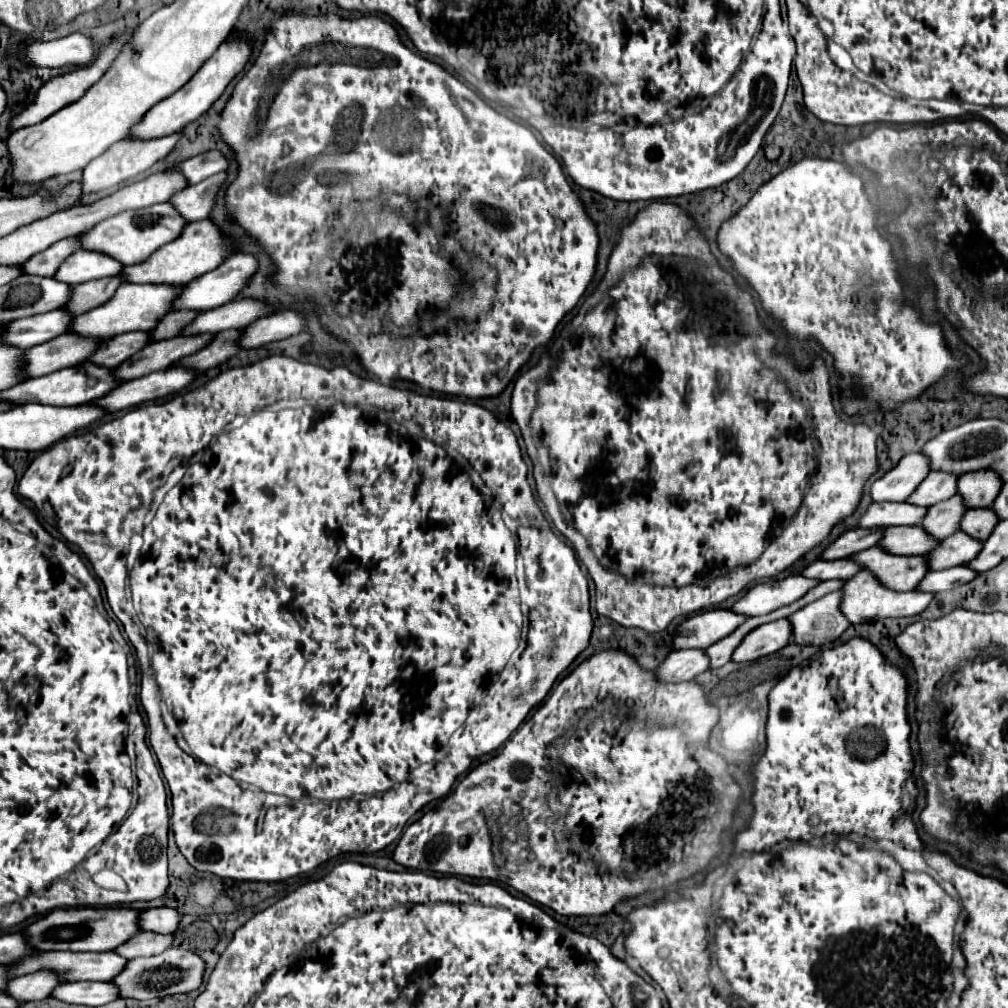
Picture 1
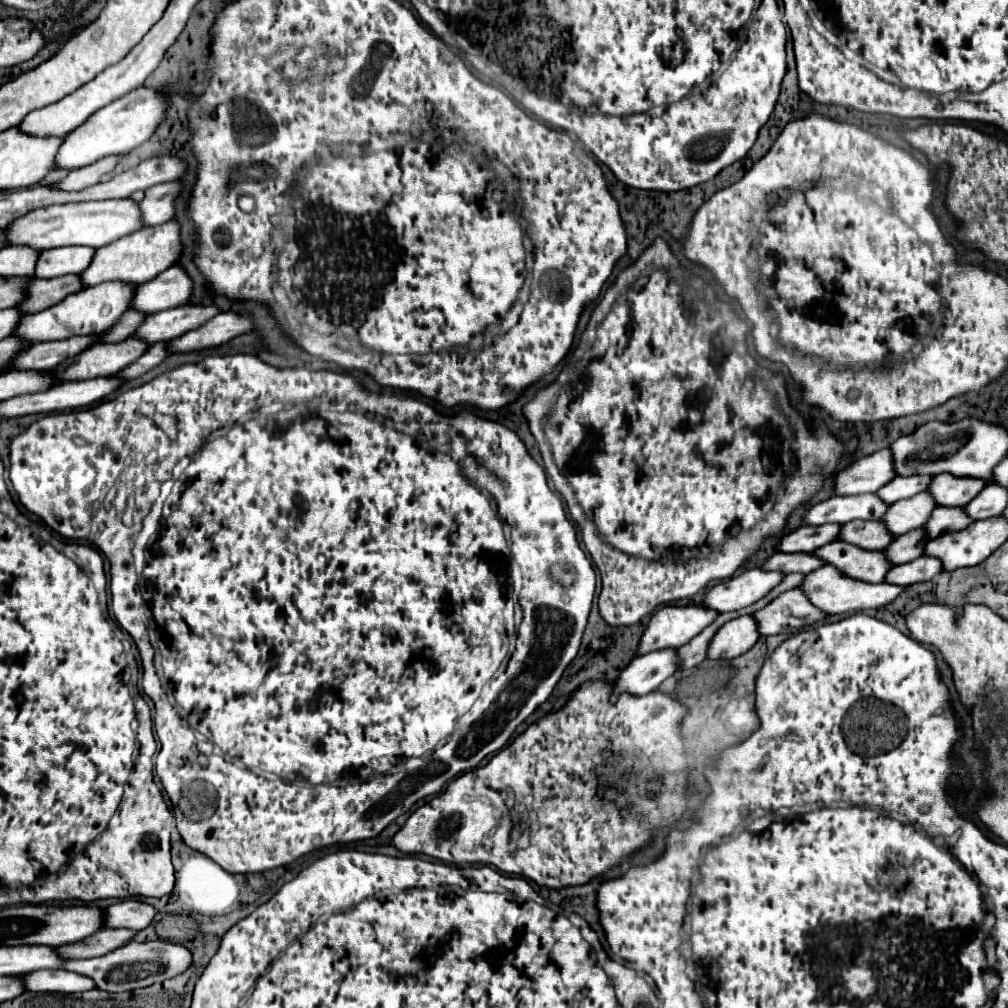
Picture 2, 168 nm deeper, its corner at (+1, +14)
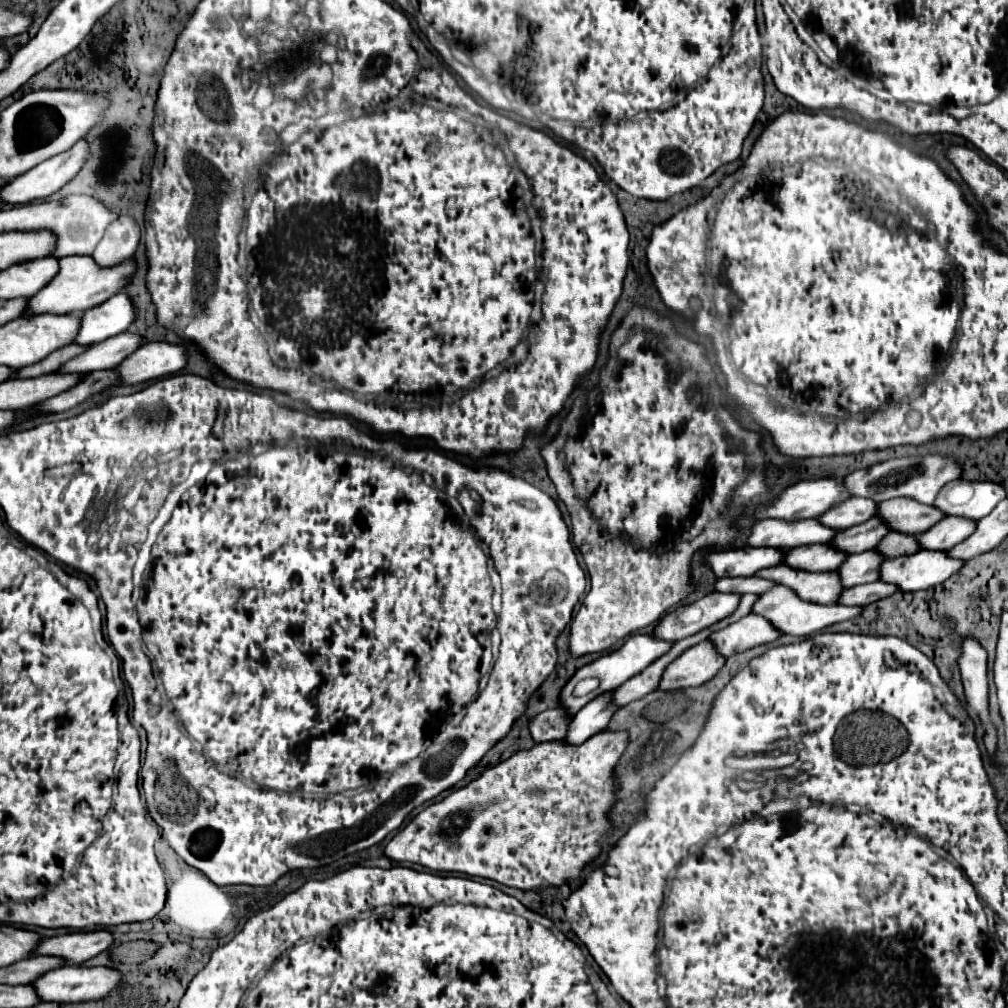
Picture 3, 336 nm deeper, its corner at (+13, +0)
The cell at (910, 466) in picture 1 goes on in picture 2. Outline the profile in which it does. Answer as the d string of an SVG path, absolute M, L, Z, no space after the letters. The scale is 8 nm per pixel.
M888 449L860 457L836 475L836 495L874 493L882 489L882 485L888 485L896 477L892 461Z

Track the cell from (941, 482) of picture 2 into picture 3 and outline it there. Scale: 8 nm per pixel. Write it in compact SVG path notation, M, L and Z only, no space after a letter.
M890 499L878 505L878 519L890 523L890 531L902 531L904 535L918 535L928 531L944 515L932 507L914 499Z

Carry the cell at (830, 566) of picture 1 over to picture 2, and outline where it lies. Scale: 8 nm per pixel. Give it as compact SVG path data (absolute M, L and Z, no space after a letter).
M774 553L762 569L774 569L784 573L812 573L814 569L820 569L824 561L812 553Z

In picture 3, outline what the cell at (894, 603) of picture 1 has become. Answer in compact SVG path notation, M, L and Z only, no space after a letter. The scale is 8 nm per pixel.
M774 585L772 591L764 591L758 601L752 607L754 615L762 615L768 623L772 623L774 629L778 629L780 633L786 635L798 635L798 637L808 637L818 633L820 629L840 623L840 621L848 621L856 615L860 615L862 607L844 607L844 605L816 605L816 603L806 603L802 601L794 591L790 591L788 587L782 585Z

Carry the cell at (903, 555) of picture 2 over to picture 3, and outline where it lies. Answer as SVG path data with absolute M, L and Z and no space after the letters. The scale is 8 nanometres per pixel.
M864 551L858 555L850 555L846 563L838 567L842 587L854 587L854 585L878 581L882 561L884 557L878 551Z

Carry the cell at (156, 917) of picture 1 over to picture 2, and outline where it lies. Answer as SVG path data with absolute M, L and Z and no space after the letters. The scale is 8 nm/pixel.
M136 899L120 901L106 909L104 927L128 927L128 929L142 931L154 921L156 913L158 911L148 903L142 903Z

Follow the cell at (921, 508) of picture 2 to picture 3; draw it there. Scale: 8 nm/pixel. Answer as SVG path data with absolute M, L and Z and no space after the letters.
M874 517L874 519L868 519L866 523L858 523L854 527L838 531L838 535L834 535L834 539L828 545L838 551L844 551L848 555L862 553L862 551L874 549L876 543L882 537L886 537L888 533L890 533L890 529L880 519Z

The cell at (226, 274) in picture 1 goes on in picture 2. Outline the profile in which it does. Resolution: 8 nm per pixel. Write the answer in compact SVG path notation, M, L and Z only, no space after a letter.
M172 265L158 277L136 287L132 309L142 313L158 313L184 305L192 295L194 283L182 265Z

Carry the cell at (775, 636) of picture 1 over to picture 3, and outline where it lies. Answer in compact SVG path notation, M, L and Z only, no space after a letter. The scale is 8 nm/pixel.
M702 641L696 647L686 649L670 667L666 667L666 675L662 675L662 683L658 683L660 691L696 687L712 679L716 671L724 665L724 657L716 653L712 643Z

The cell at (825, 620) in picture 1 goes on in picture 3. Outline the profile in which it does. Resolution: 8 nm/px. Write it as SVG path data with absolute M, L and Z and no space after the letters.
M750 613L742 617L738 623L730 623L730 627L724 627L722 631L714 631L714 635L710 635L708 641L726 659L734 653L742 653L758 645L774 643L778 637L780 637L778 631L766 619Z

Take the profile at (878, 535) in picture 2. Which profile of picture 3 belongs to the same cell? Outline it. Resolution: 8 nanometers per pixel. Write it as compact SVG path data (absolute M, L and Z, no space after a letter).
M830 545L792 547L792 549L784 549L784 555L786 555L784 565L798 571L810 571L810 573L834 571L834 567L840 567L842 561L848 559L848 555L832 549Z

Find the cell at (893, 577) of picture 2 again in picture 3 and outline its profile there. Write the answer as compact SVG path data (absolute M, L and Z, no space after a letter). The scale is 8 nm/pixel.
M874 581L874 583L866 583L866 585L856 585L850 589L844 589L842 595L838 597L838 603L842 605L852 605L852 607L866 607L878 599L884 599L892 593L896 593L898 589L882 583L882 581Z

